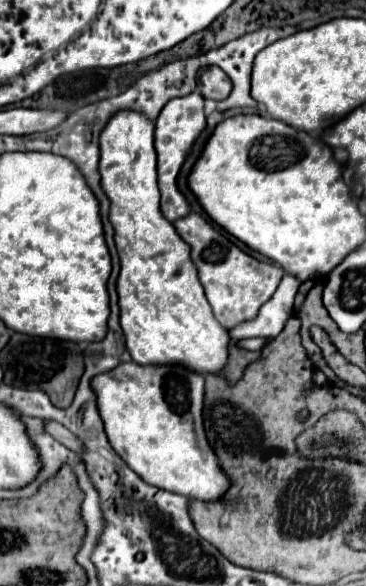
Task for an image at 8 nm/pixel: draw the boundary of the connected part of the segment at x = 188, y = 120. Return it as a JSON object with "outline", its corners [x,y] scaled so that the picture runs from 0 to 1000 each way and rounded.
{"outline":[[[525,157],[514,164],[497,164],[497,167],[481,167],[481,171],[464,171],[432,205],[426,205],[426,222],[421,222],[421,253],[426,253],[426,263],[432,263],[432,317],[437,317],[437,331],[443,331],[443,345],[437,345],[437,355],[443,355],[443,365],[475,379],[486,372],[497,372],[503,365],[519,362],[519,352],[503,338],[503,331],[486,324],[486,297],[497,290],[497,280],[514,266],[514,259],[525,256],[536,235],[557,225],[563,218],[563,198],[557,198],[557,167],[541,160],[541,157]]]}

